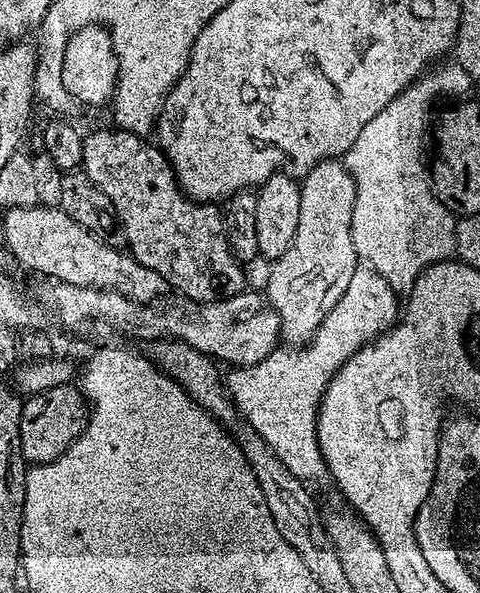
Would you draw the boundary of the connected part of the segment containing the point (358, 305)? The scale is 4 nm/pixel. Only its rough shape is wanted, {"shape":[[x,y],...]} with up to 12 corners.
{"shape":[[359,266],[307,344],[238,366],[241,417],[303,482],[326,480],[328,382],[394,327],[400,296]]}

